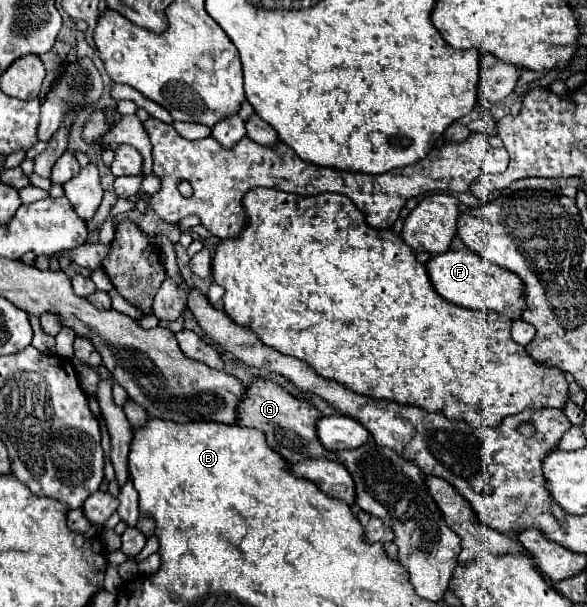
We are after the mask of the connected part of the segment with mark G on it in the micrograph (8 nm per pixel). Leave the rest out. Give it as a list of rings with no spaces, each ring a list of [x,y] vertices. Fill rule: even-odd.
[[[263,377],[253,379],[253,383],[245,383],[245,393],[237,405],[237,425],[263,431],[267,437],[267,445],[287,461],[299,461],[309,457],[335,459],[335,453],[325,451],[323,445],[317,441],[315,423],[319,417],[319,411],[307,401],[293,397],[275,381]]]

